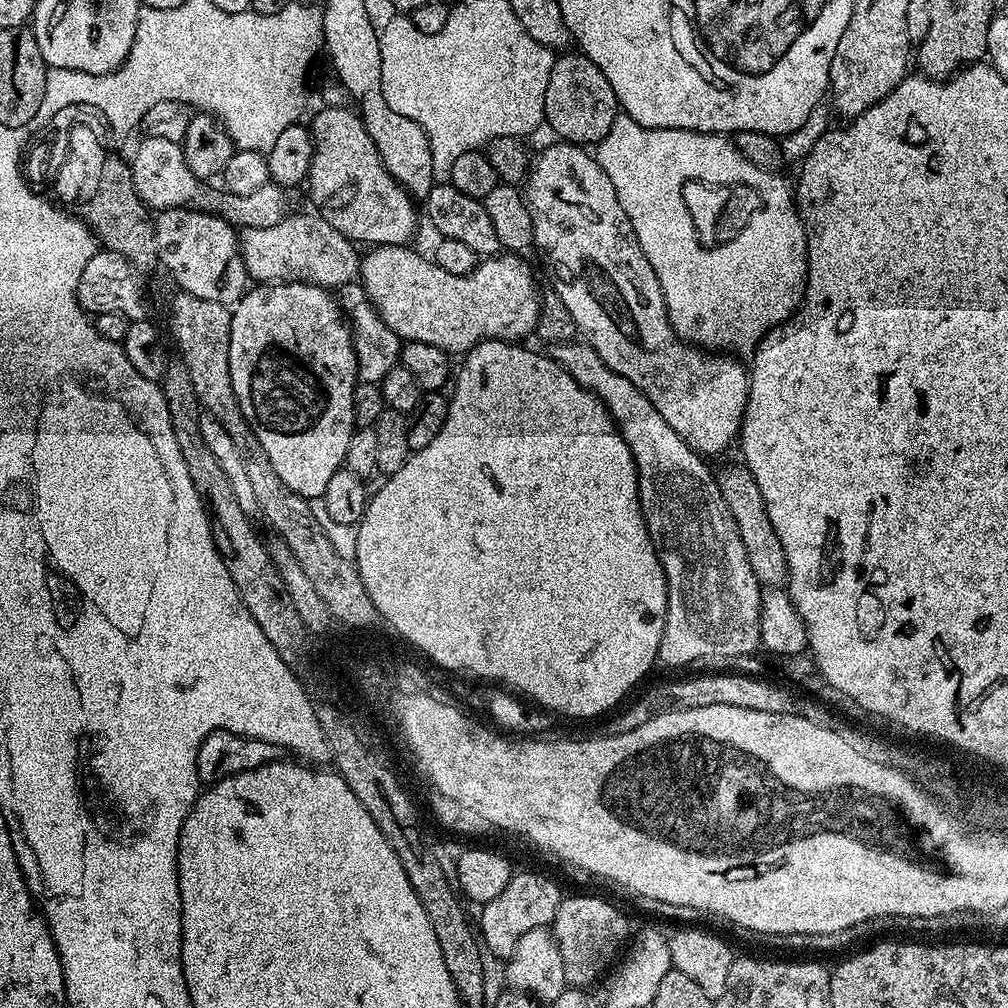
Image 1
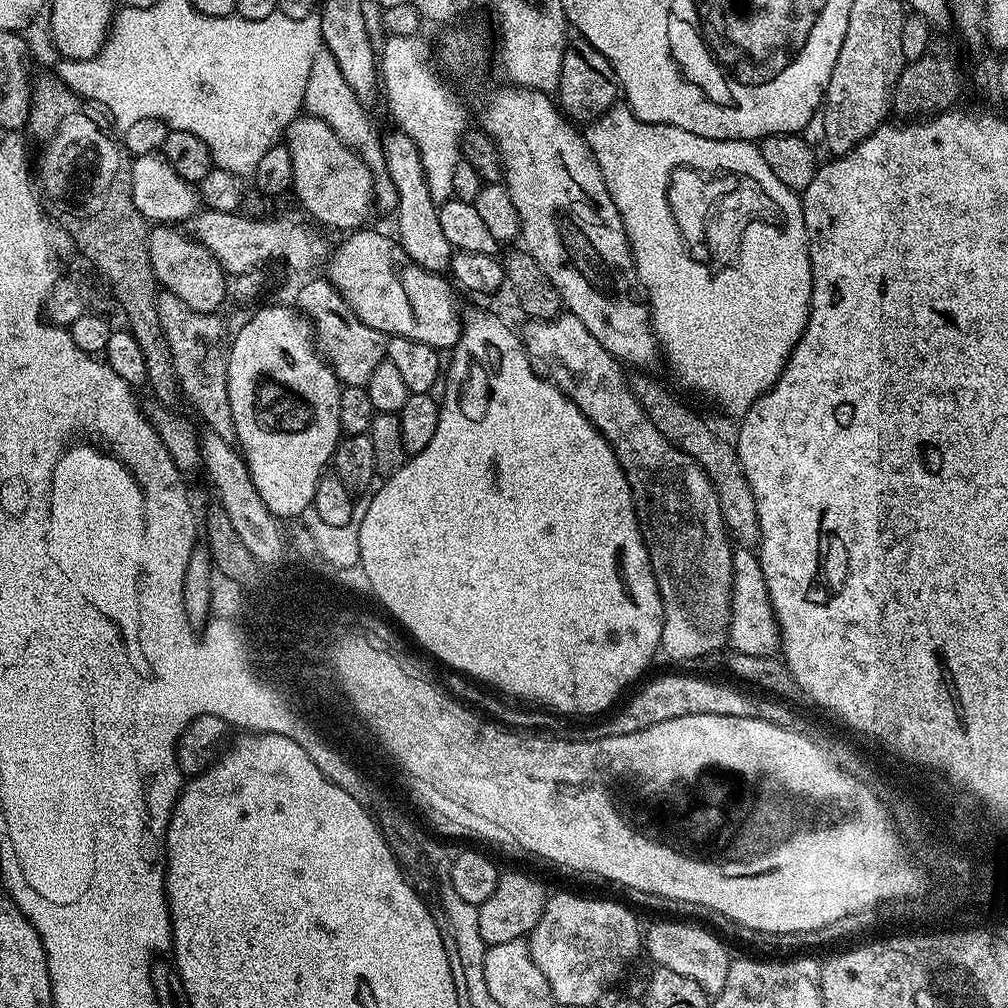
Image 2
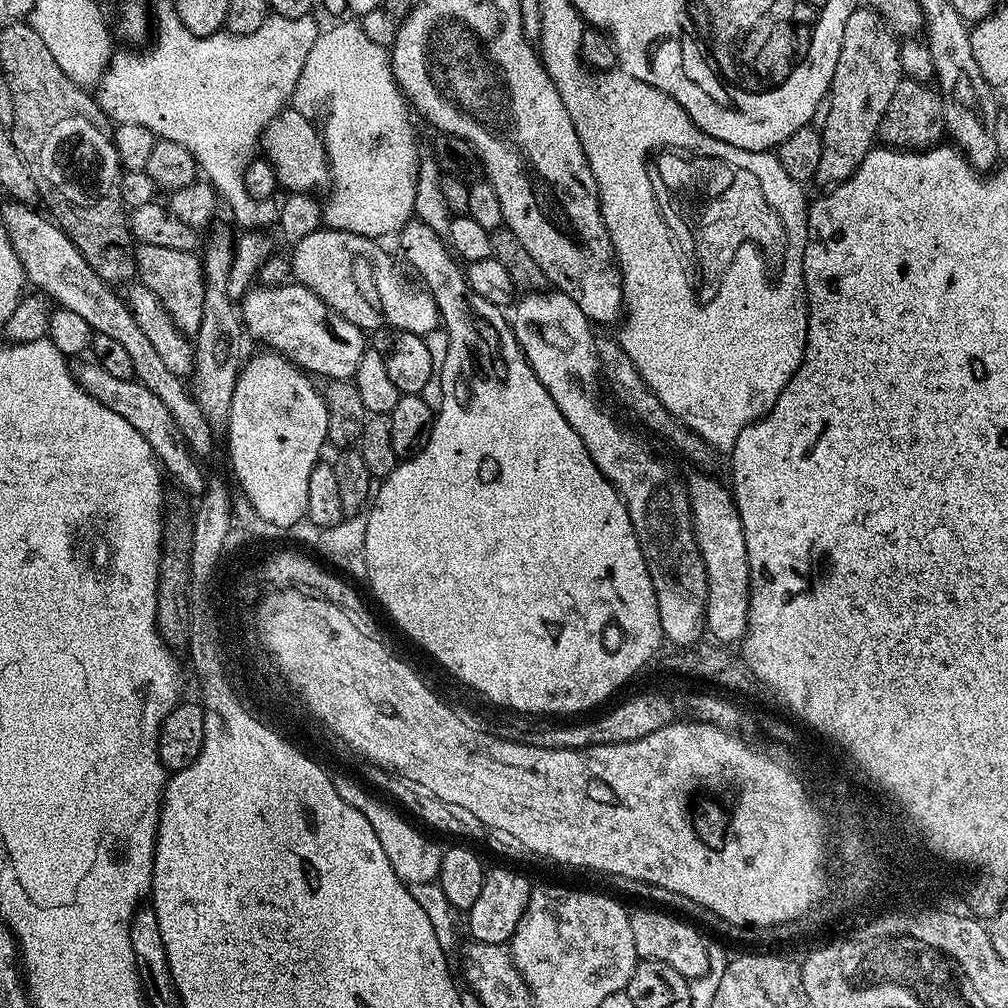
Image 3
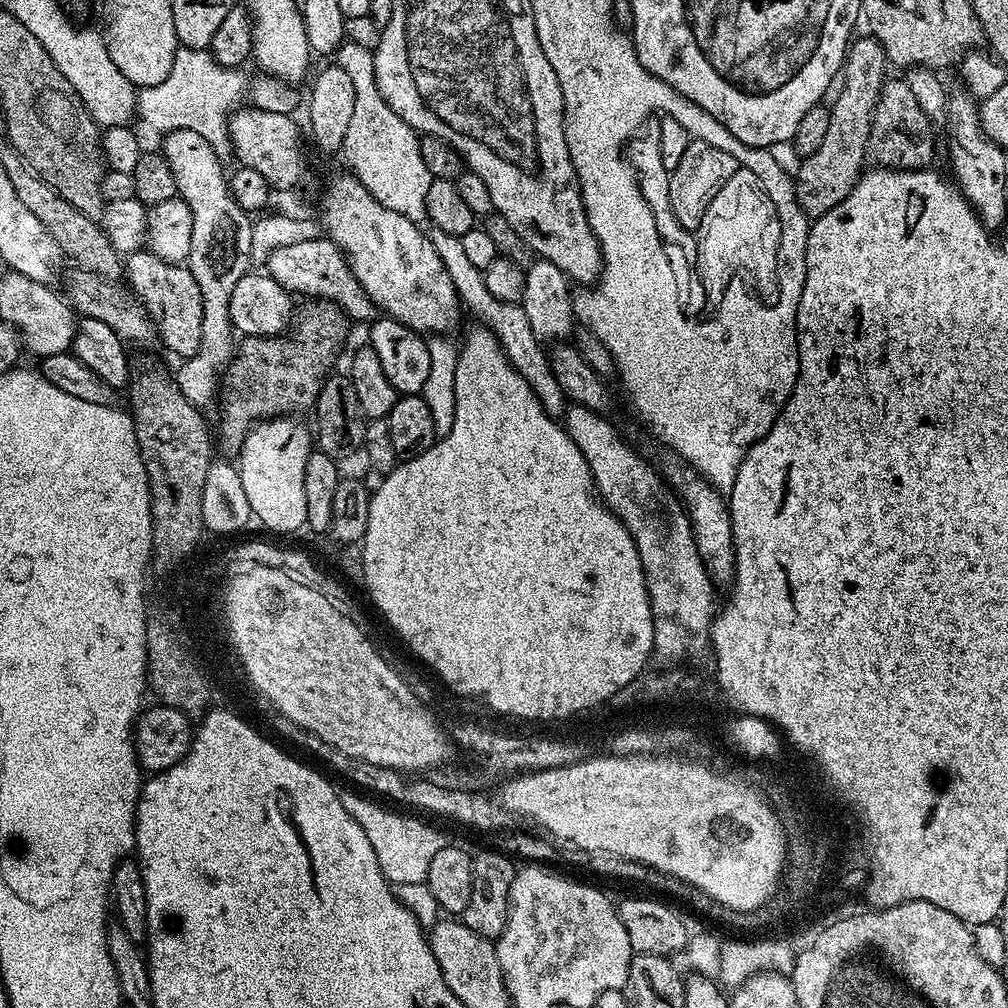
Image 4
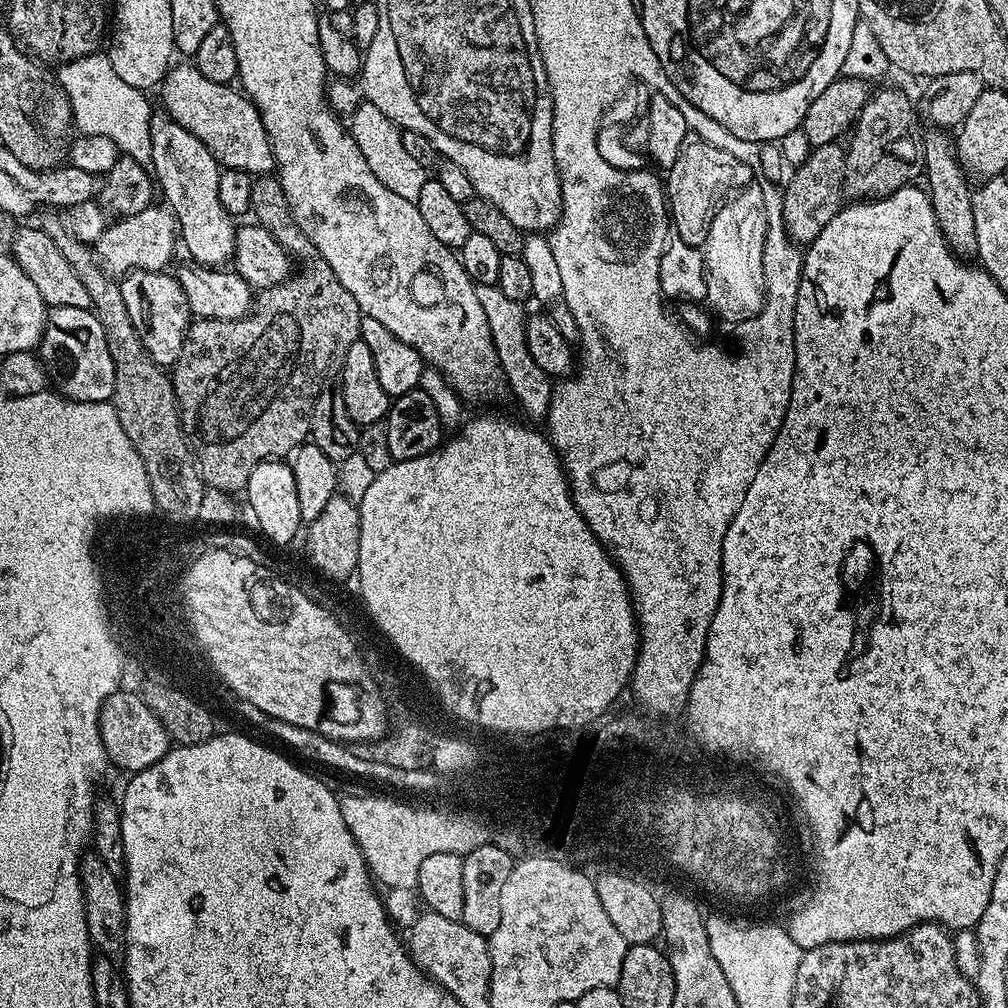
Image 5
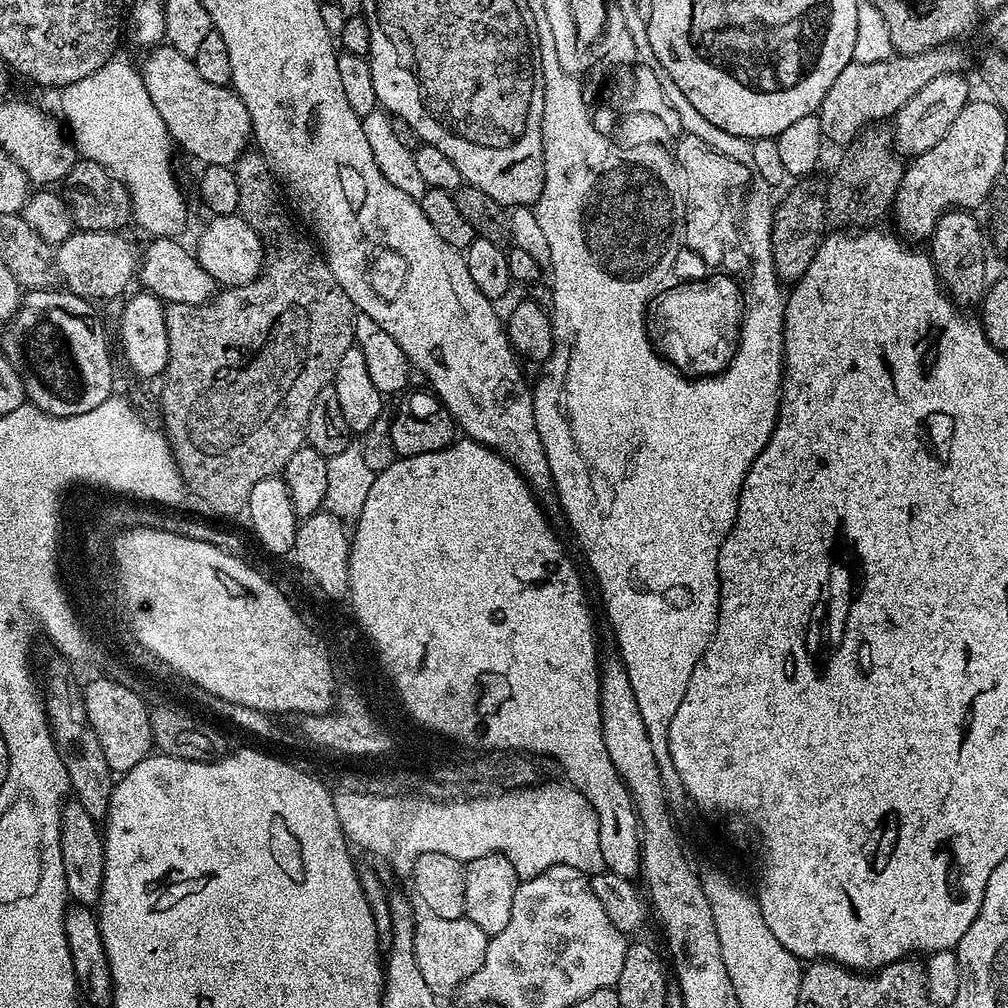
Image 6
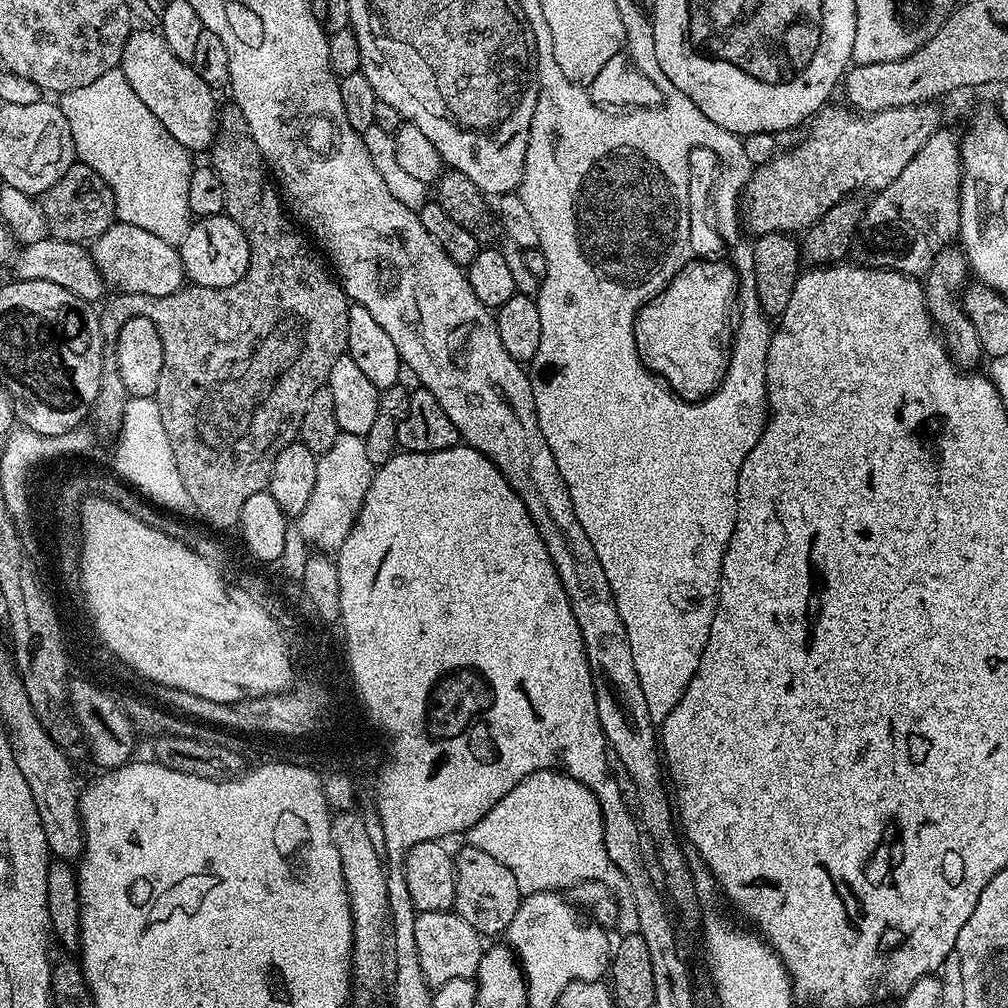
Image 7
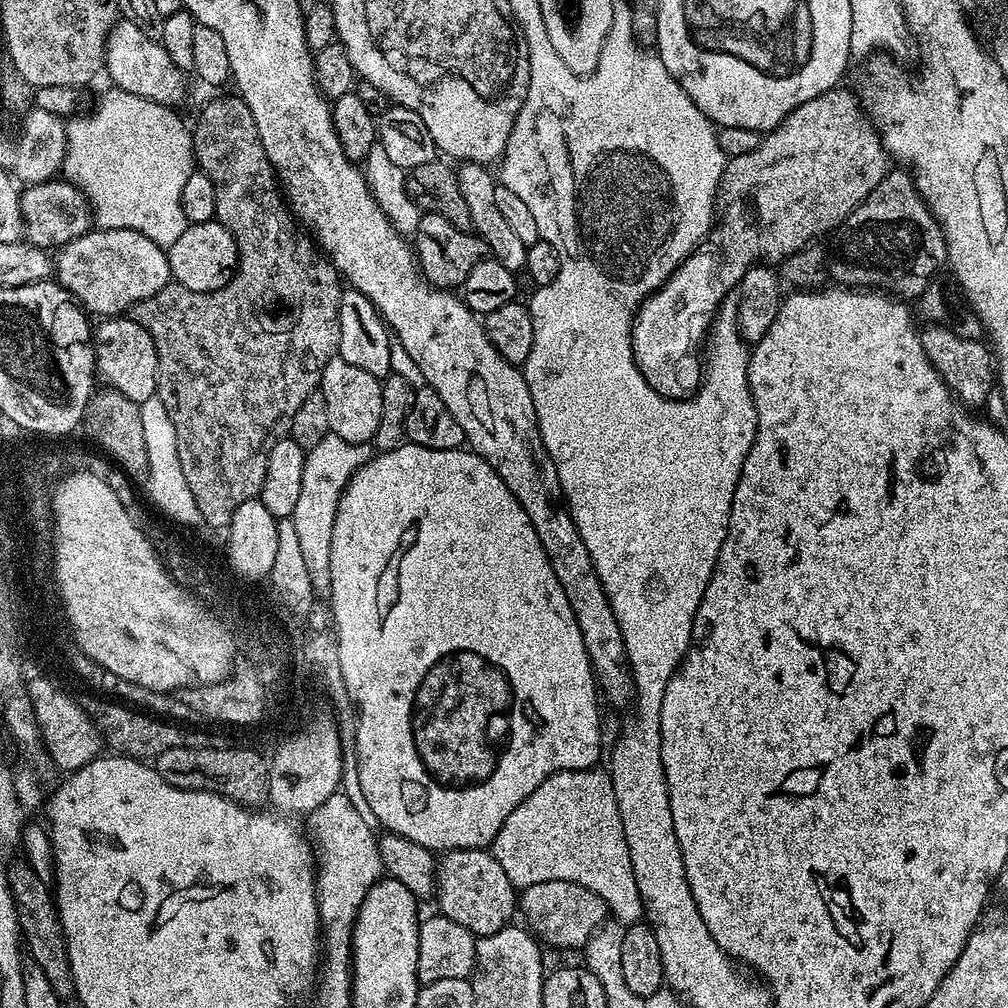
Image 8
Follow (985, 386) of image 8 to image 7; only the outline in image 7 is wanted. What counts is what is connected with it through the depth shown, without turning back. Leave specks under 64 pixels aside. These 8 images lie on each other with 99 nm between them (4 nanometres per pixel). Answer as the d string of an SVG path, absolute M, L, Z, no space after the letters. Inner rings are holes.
M949 246L942 249L938 258L934 258L934 266L930 266L928 275L922 280L926 310L932 318L932 323L936 325L950 359L956 363L956 367L965 370L975 369L976 363L984 356L982 346L978 342L978 334L974 331L974 322L970 322L970 318L966 318L964 307L960 301L961 291L969 280L968 259L960 246Z

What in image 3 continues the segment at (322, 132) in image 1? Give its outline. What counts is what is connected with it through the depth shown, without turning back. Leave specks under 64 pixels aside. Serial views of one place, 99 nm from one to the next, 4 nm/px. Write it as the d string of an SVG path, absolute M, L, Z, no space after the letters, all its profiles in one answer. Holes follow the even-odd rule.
M285 110L266 126L262 137L262 156L274 166L280 188L289 193L307 193L316 188L327 189L330 184L328 155L324 149L324 137L311 119L297 112Z

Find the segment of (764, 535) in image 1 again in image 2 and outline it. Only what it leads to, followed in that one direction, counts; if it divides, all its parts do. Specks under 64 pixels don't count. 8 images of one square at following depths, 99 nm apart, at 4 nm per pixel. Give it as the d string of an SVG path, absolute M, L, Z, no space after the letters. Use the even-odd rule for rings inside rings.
M636 374L631 377L634 398L646 410L650 422L658 426L658 431L678 450L685 452L710 478L714 486L714 494L718 494L718 502L722 510L724 527L728 529L735 543L740 546L756 546L760 542L760 527L756 521L756 503L754 494L746 482L746 474L742 470L742 462L736 453L736 445L731 439L719 436L700 416L695 416L688 409L683 408L672 396L667 396L664 389L650 376L650 374Z

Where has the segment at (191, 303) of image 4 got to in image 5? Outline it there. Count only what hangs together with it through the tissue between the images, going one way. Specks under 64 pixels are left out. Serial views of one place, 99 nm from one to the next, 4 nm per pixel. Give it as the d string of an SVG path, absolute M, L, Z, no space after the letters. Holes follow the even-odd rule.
M136 270L120 280L122 298L126 298L126 314L130 314L140 344L150 359L165 370L179 364L188 337L188 326L194 319L179 279L168 275L167 271Z

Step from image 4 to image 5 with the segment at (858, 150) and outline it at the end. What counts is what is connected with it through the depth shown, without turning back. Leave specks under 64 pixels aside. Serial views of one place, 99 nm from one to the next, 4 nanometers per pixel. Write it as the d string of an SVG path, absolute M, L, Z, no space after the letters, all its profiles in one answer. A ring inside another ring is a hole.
M839 143L818 146L809 151L809 156L796 168L796 173L787 177L782 188L782 220L793 243L807 246L822 234L822 229L845 203L844 153Z

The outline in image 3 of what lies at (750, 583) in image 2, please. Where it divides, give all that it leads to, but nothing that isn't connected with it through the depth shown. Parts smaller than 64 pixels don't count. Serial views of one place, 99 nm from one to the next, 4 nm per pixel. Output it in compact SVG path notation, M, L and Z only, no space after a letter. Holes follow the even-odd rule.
M704 470L693 471L693 476L687 477L688 497L692 511L692 525L702 554L702 562L706 566L708 582L708 598L706 600L706 632L715 643L721 646L732 646L732 643L743 641L744 633L748 631L748 603L750 602L750 562L746 558L746 534L742 530L742 518L738 514L736 499L731 491L724 488L718 481Z

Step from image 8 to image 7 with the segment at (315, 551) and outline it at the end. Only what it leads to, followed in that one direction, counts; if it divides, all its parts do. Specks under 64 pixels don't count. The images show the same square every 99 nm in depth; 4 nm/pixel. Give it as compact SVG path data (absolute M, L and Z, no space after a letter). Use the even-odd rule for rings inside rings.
M345 432L334 438L330 450L319 453L316 465L318 474L314 477L314 490L306 501L306 510L302 510L298 518L298 527L306 544L317 553L335 554L342 542L346 542L346 534L350 534L362 510L362 502L372 485L374 465L366 455L364 438Z

